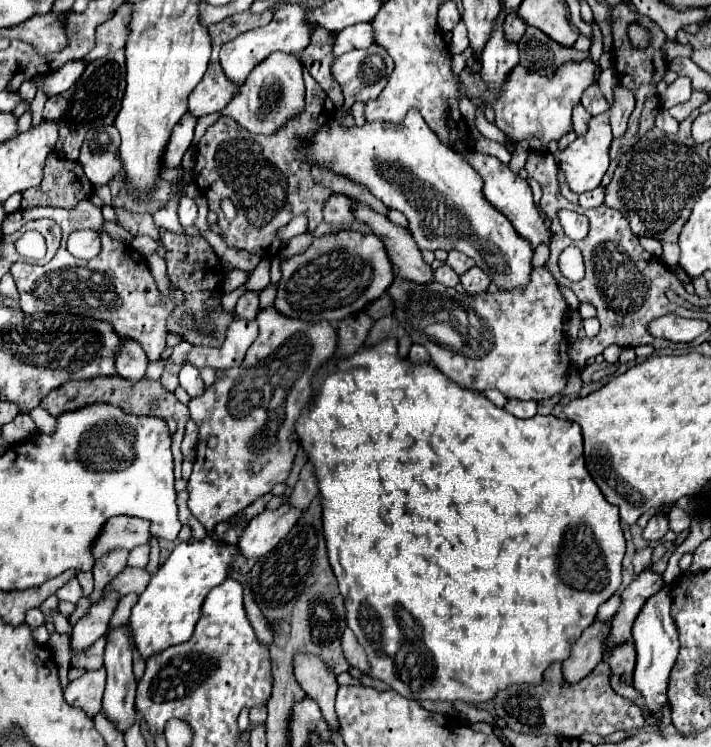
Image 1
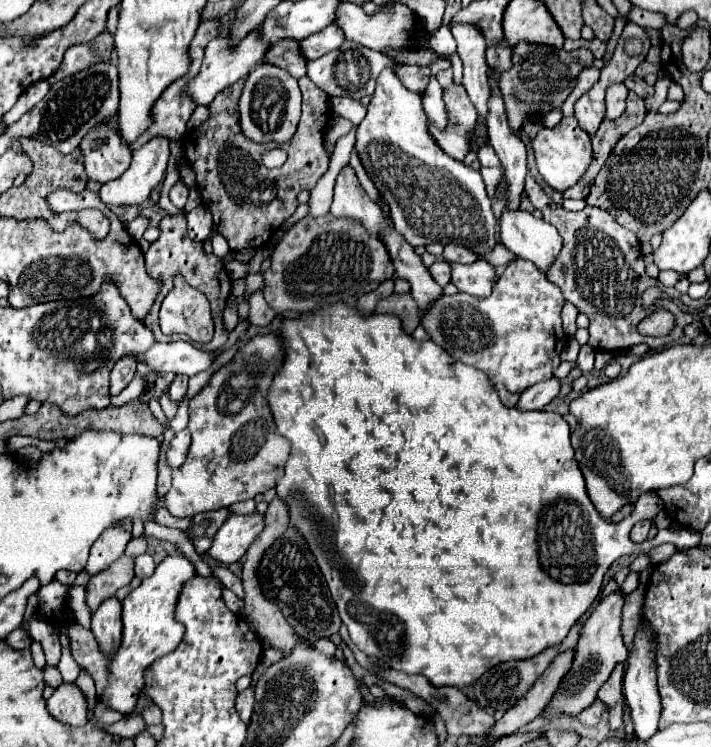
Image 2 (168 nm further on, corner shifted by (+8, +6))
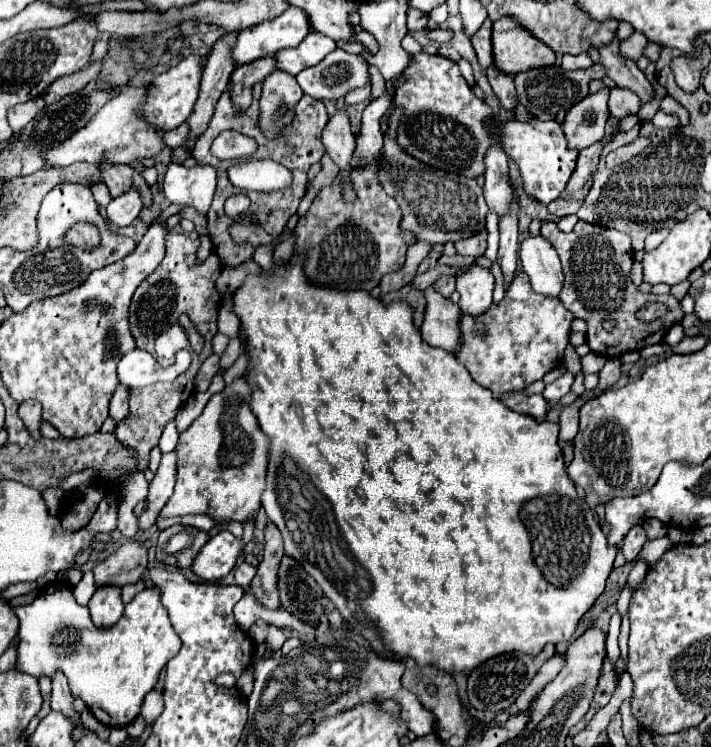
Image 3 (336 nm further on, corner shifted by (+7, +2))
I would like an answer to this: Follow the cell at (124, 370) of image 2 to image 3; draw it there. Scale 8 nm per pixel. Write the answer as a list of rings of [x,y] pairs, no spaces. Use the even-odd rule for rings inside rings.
[[[119,384],[119,386],[117,386],[117,392],[113,394],[113,400],[111,400],[111,412],[109,412],[109,416],[115,420],[115,426],[121,424],[121,422],[129,416],[127,398],[129,398],[129,390],[123,388],[123,384]]]

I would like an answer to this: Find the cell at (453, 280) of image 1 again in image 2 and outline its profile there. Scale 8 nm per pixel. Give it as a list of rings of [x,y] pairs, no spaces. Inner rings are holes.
[[[438,260],[438,262],[434,262],[428,270],[430,270],[432,278],[434,278],[440,286],[446,286],[446,284],[450,282],[450,264],[448,264],[448,262]]]

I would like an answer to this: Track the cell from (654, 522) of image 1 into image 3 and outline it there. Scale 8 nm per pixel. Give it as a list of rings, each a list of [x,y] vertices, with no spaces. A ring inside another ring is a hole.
[[[633,526],[633,528],[627,532],[627,536],[625,536],[623,544],[621,544],[621,552],[623,552],[623,556],[625,556],[627,562],[637,560],[639,552],[641,552],[641,548],[643,548],[643,544],[645,544],[645,540],[647,540],[647,538],[645,538],[643,526]]]

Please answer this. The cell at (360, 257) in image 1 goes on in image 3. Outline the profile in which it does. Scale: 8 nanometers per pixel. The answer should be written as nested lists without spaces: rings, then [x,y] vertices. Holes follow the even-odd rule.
[[[370,164],[363,170],[354,169],[351,172],[349,180],[355,190],[353,202],[343,201],[342,180],[338,175],[331,186],[324,187],[315,196],[307,214],[301,216],[295,230],[295,238],[297,238],[295,250],[307,252],[305,274],[313,284],[327,288],[341,288],[341,290],[373,290],[385,274],[397,272],[405,264],[405,252],[413,242],[417,242],[417,238],[401,228],[401,220],[403,220],[401,208],[391,196],[385,194],[377,179],[377,170],[377,165]]]

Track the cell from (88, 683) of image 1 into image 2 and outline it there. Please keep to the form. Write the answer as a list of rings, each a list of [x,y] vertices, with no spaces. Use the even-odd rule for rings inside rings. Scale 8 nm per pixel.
[[[62,682],[54,690],[48,698],[48,710],[56,720],[64,720],[70,726],[82,726],[88,722],[88,700],[72,682]]]

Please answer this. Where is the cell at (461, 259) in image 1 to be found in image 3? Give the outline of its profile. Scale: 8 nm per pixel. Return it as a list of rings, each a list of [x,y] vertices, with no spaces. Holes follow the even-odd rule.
[[[481,230],[479,234],[465,240],[457,240],[455,248],[457,248],[457,254],[461,256],[473,256],[473,258],[483,256],[487,248],[487,230]]]

